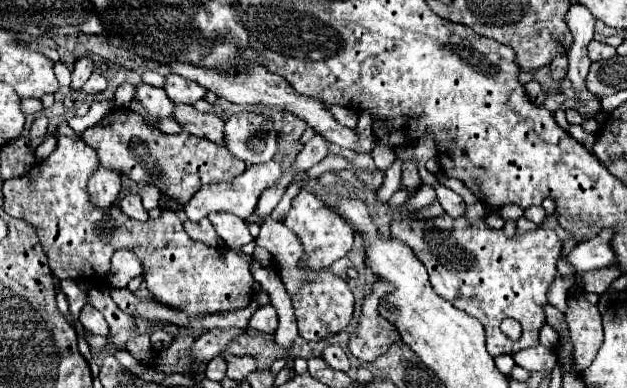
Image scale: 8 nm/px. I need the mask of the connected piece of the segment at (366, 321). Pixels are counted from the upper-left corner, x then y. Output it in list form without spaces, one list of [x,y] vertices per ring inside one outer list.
[[[377,281],[373,285],[373,291],[369,297],[365,297],[365,303],[363,303],[363,315],[361,315],[361,321],[359,321],[359,327],[357,327],[357,333],[351,337],[349,341],[349,349],[351,353],[365,361],[365,363],[371,363],[377,355],[381,355],[393,341],[399,339],[399,333],[397,329],[385,321],[379,311],[377,311],[377,305],[381,301],[381,297],[385,293],[391,291],[391,285],[385,285],[381,281]]]

